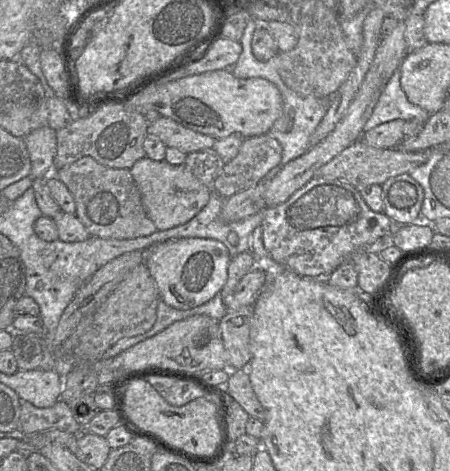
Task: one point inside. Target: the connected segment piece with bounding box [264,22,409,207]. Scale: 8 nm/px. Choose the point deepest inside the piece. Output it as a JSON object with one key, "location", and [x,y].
{"location":[392,49]}

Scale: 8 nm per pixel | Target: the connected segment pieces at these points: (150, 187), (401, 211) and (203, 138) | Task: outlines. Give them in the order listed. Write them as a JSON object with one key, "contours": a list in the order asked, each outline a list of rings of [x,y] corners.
{"contours":[[[[144,157],[133,164],[130,172],[141,194],[142,205],[147,216],[156,225],[156,229],[160,231],[187,223],[206,206],[211,197],[211,189],[198,180],[184,164],[171,165],[165,160],[154,161]]],[[[409,174],[389,178],[381,187],[384,213],[394,223],[412,224],[421,218],[424,190]]],[[[164,116],[149,123],[147,134],[156,136],[167,147],[177,148],[185,154],[212,148],[216,142],[214,137],[186,128]]]]}

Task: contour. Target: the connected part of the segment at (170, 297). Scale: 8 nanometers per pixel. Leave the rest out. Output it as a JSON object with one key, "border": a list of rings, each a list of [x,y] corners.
{"border":[[[180,238],[160,242],[142,250],[143,263],[153,277],[160,300],[177,310],[202,305],[220,293],[227,280],[230,255],[219,241],[203,238]]]}

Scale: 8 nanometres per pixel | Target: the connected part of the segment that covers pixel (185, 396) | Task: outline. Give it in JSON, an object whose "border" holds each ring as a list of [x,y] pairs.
{"border":[[[157,376],[147,381],[172,406],[180,407],[206,396],[204,388],[194,382]]]}

